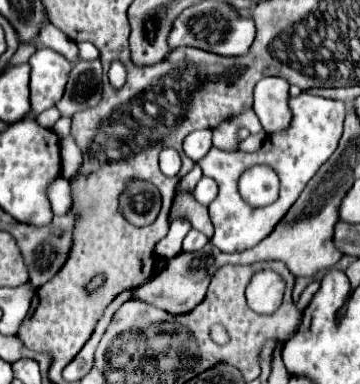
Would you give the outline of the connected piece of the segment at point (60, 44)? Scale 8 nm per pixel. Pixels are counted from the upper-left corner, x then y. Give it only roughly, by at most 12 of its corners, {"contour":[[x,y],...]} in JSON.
{"contour":[[43,23],[37,43],[77,63],[77,45],[55,25]]}

